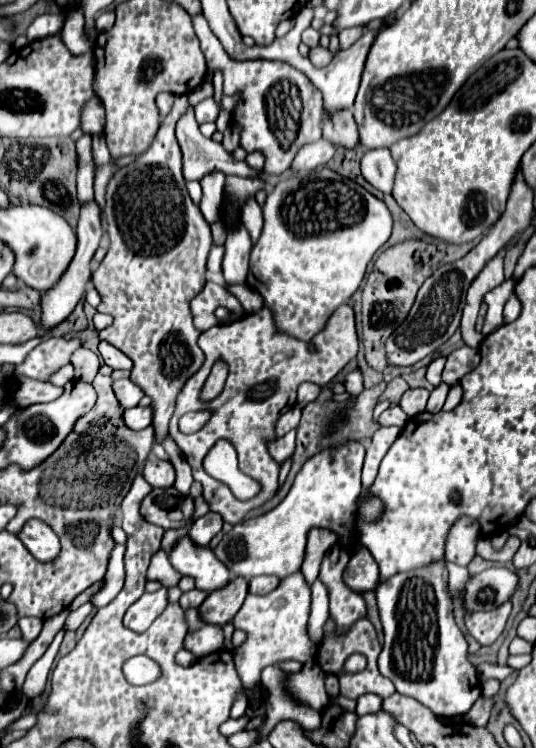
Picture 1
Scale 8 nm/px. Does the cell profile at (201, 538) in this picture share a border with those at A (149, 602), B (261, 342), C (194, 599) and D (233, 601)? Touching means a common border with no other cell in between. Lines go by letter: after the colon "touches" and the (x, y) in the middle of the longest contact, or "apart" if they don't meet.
A: apart
B: touches (218, 513)
C: apart
D: apart

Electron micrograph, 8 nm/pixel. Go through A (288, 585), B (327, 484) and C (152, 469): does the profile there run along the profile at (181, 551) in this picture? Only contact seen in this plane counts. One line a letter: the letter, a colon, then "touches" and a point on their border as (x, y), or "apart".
A: apart
B: touches (222, 563)
C: apart

